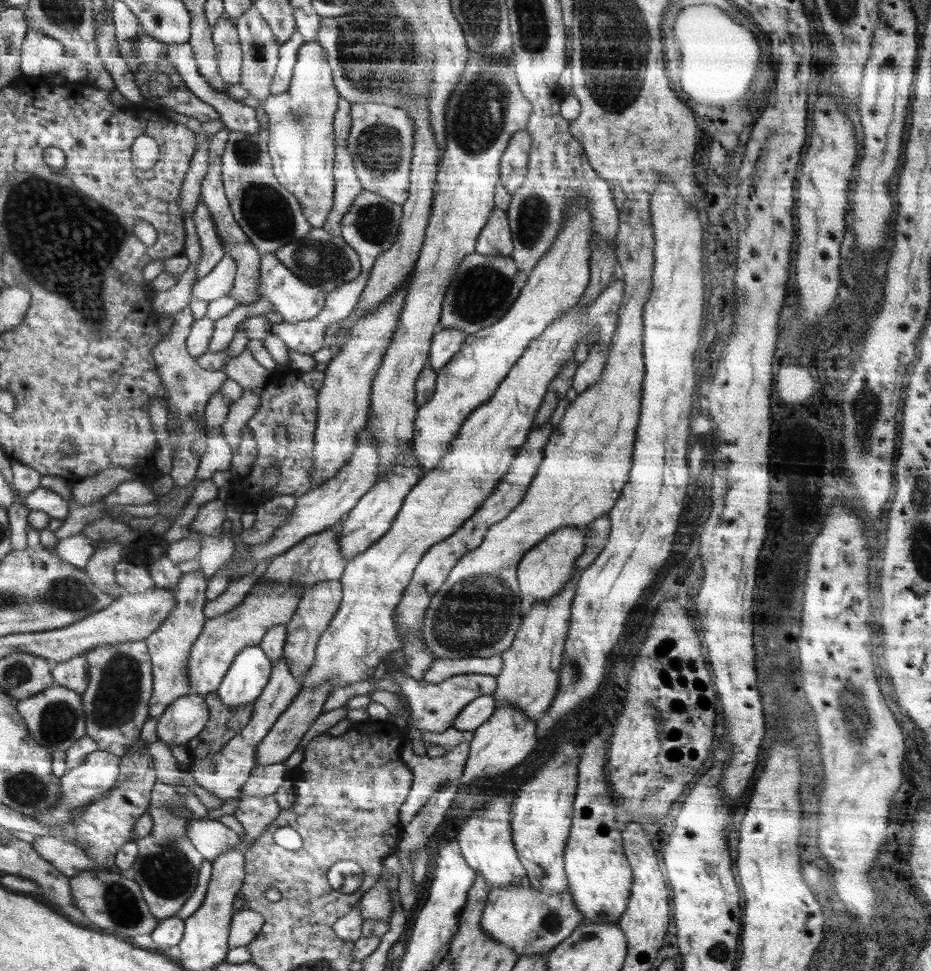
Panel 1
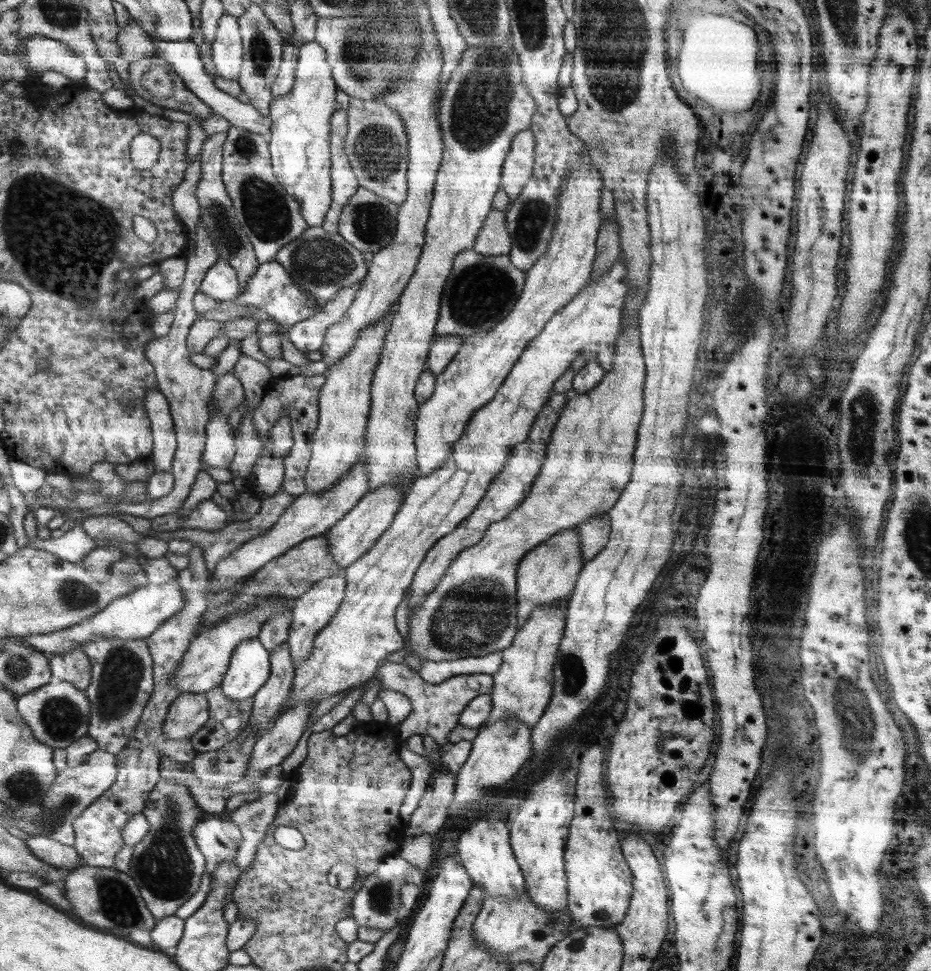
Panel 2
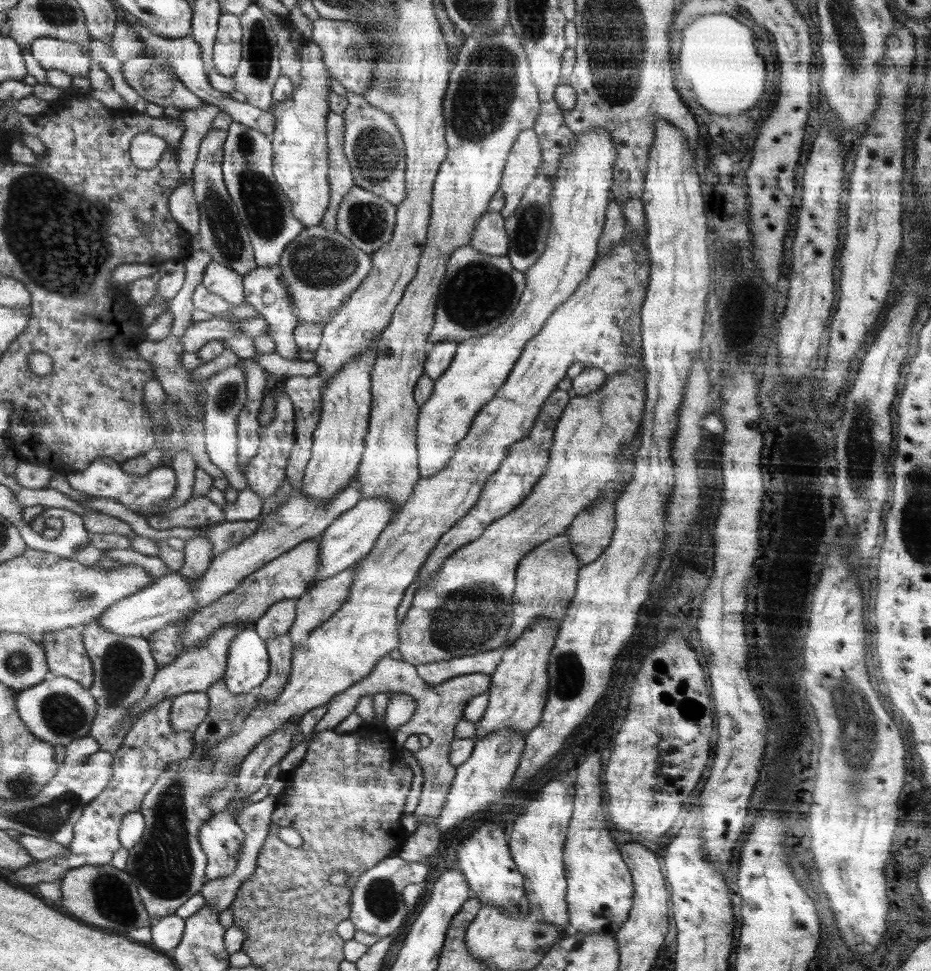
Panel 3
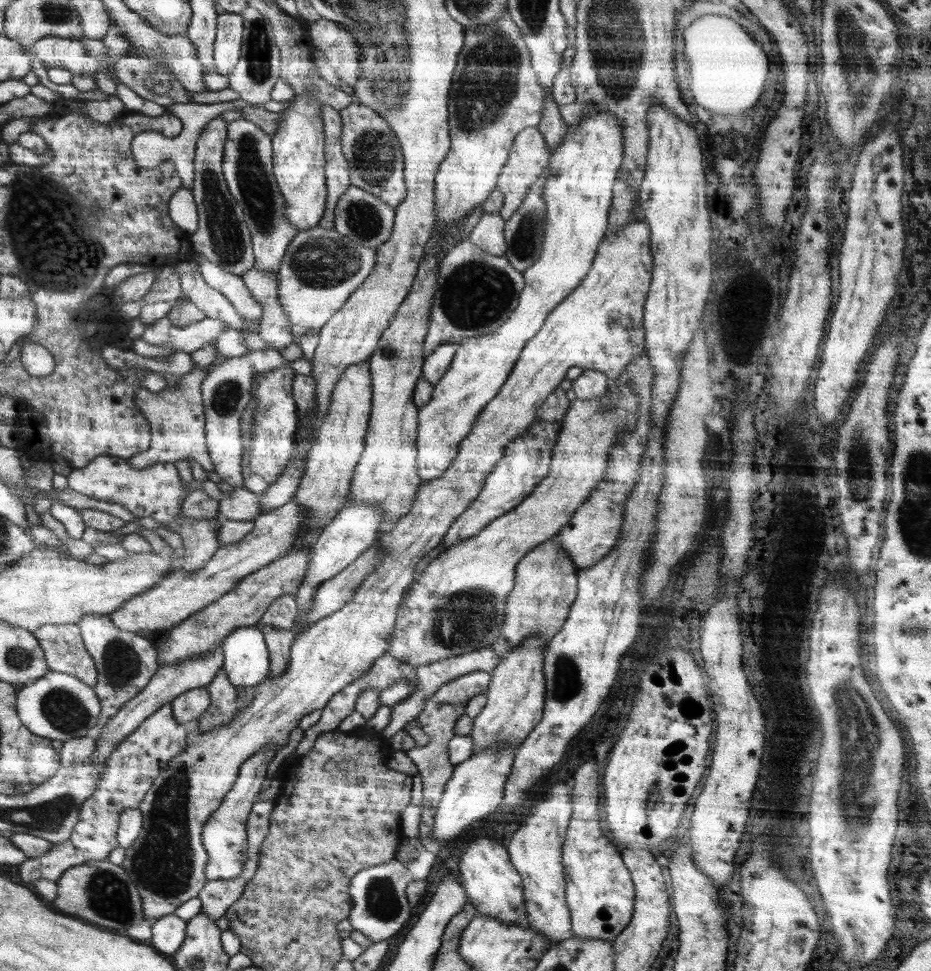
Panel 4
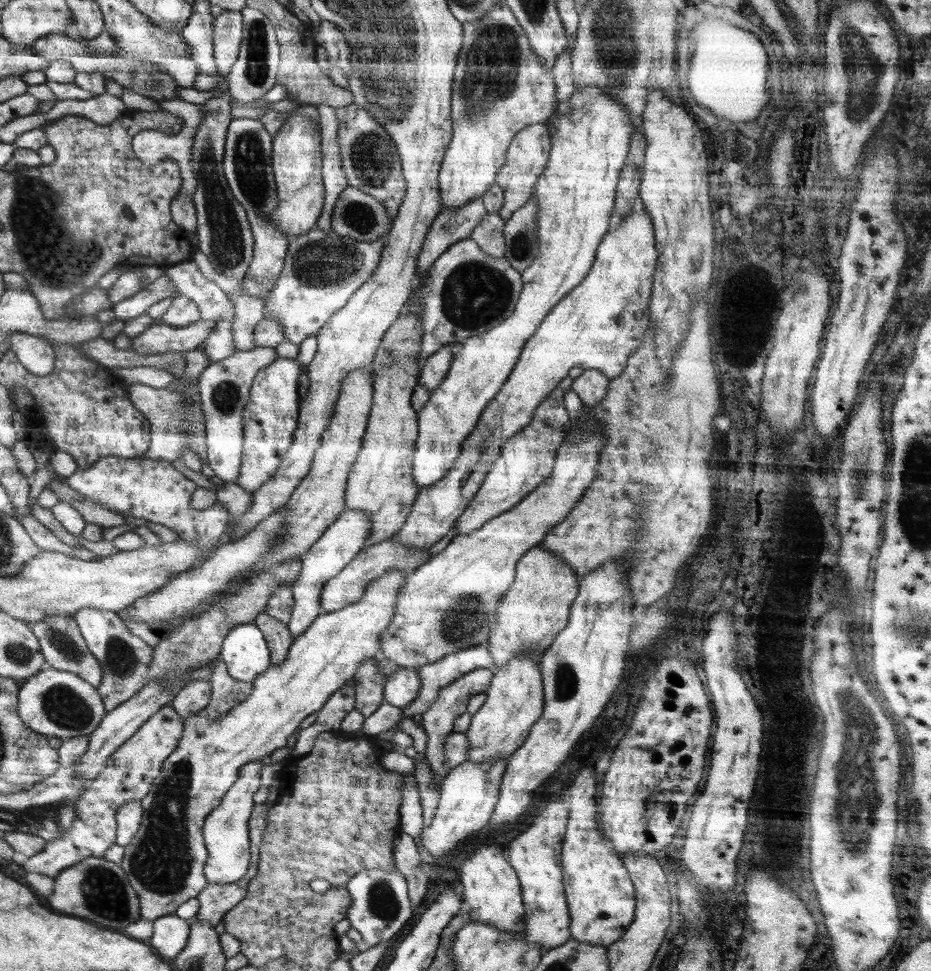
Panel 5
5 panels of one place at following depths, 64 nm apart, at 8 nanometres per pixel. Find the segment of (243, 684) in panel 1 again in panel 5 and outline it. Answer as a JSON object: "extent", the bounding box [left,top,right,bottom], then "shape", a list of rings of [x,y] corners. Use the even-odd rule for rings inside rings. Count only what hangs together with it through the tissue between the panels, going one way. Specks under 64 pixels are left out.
{"extent":[219,622,271,682],"shape":[[[252,622],[228,631],[219,657],[226,663],[228,675],[244,682],[254,682],[271,665],[266,639]]]}

